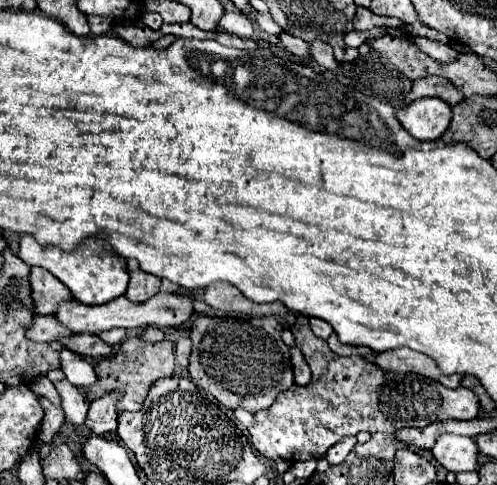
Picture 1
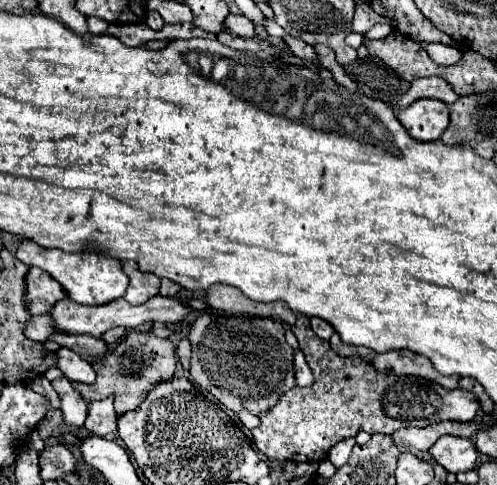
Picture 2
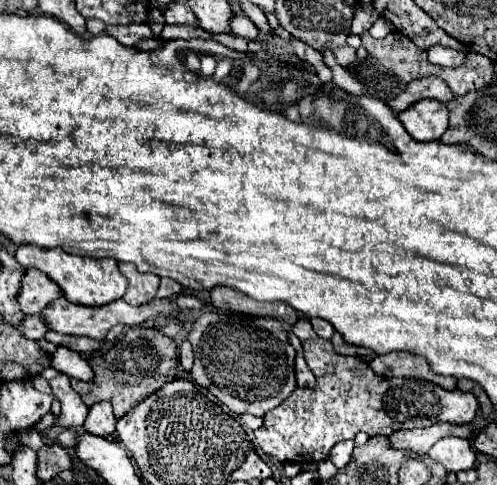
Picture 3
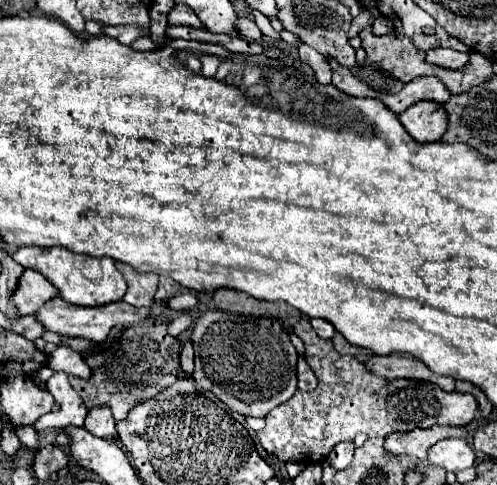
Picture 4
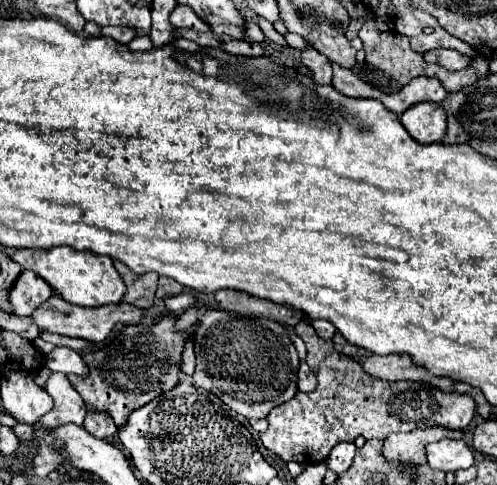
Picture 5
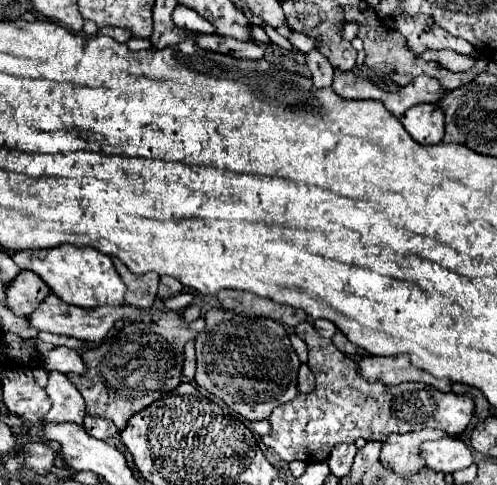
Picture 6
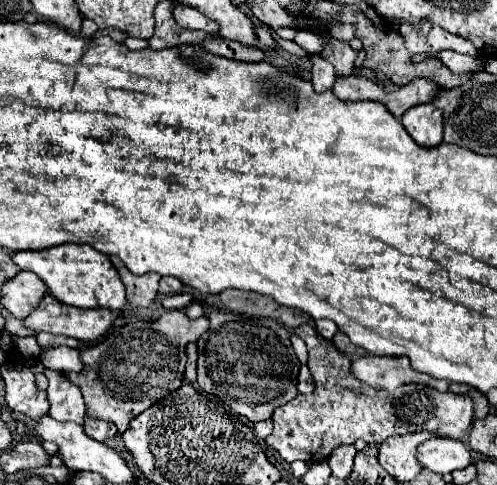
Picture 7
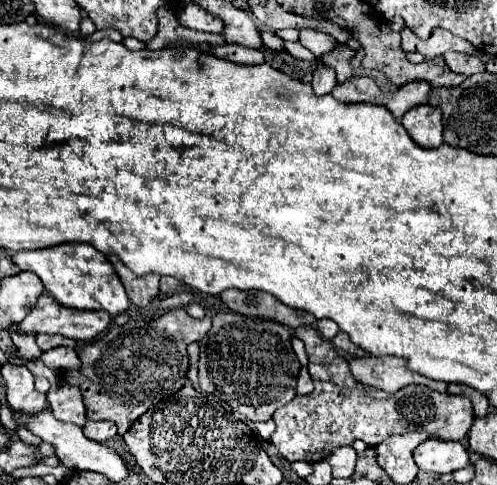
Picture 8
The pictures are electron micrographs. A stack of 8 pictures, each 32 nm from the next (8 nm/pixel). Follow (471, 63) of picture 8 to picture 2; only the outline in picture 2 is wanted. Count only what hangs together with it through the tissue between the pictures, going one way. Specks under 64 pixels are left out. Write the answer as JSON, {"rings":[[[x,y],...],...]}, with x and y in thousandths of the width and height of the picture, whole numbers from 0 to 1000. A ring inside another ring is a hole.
{"rings":[[[845,91],[845,99],[853,99],[861,107],[861,115],[877,128],[877,132],[889,132],[889,136],[905,136],[905,132],[918,132],[926,128],[930,120],[930,107],[922,99],[909,99],[909,95],[889,95],[889,91]]]}

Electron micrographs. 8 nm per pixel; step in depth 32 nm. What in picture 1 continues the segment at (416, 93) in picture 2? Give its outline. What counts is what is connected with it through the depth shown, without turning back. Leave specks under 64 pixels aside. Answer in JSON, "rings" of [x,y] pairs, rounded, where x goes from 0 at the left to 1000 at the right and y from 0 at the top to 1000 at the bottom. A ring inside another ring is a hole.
{"rings":[[[861,157],[861,161],[849,161],[849,165],[833,169],[829,190],[825,190],[817,214],[829,210],[829,206],[837,206],[837,202],[869,202],[869,198],[901,210],[905,219],[913,219],[926,206],[934,206],[934,194],[901,161]]]}

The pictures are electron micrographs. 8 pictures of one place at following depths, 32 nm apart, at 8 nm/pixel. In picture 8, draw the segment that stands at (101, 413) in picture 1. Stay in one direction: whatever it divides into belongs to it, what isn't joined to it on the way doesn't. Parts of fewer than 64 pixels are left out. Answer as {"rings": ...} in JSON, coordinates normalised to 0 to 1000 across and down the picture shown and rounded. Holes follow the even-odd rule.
{"rings":[[[173,866],[173,874],[169,874],[169,895],[173,895],[181,907],[213,911],[213,907],[221,907],[221,903],[233,899],[233,874],[225,874],[225,870]]]}

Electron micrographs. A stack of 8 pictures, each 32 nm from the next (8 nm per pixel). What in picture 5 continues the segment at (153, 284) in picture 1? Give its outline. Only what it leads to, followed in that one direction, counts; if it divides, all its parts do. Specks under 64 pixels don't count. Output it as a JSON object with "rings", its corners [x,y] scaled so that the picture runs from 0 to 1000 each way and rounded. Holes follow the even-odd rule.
{"rings":[[[229,536],[229,548],[258,590],[258,602],[249,606],[249,623],[258,623],[274,635],[302,635],[310,623],[314,590],[318,590],[318,565],[314,561],[274,565],[254,544],[245,544],[241,536]]]}

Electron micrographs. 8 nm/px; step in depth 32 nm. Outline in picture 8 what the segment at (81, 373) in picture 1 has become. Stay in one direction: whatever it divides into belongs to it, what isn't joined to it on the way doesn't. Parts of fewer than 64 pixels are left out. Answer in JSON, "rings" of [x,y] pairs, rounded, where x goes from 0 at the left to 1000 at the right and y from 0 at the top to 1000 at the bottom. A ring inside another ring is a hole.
{"rings":[[[133,713],[85,726],[80,742],[105,763],[153,763],[153,759],[161,759],[161,738],[157,738],[153,722],[133,718]]]}

